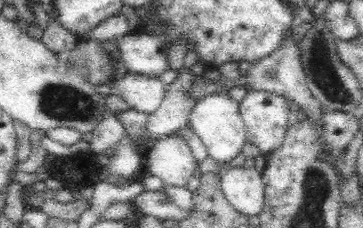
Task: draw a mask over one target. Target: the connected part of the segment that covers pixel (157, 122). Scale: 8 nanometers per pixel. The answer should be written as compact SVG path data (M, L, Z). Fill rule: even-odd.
M181 71L179 77L171 84L165 85L166 94L159 108L148 118L148 133L152 137L164 138L179 128L188 126L188 116L196 104L189 98L189 86L195 76Z

